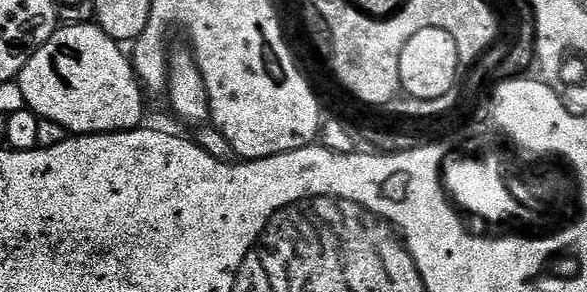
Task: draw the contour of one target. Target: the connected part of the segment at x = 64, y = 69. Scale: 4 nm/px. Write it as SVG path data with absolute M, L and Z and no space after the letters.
M95 22L61 26L19 73L25 108L76 135L137 130L144 119L142 83L131 58L120 47Z

